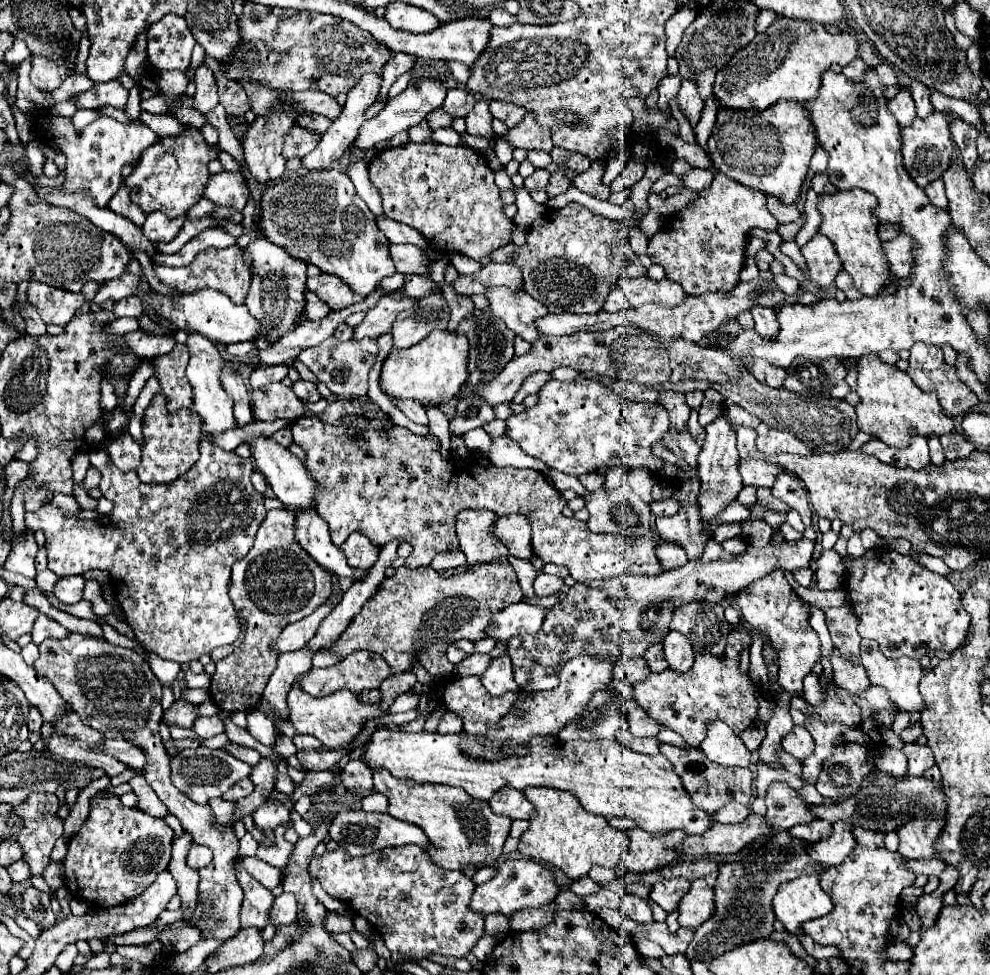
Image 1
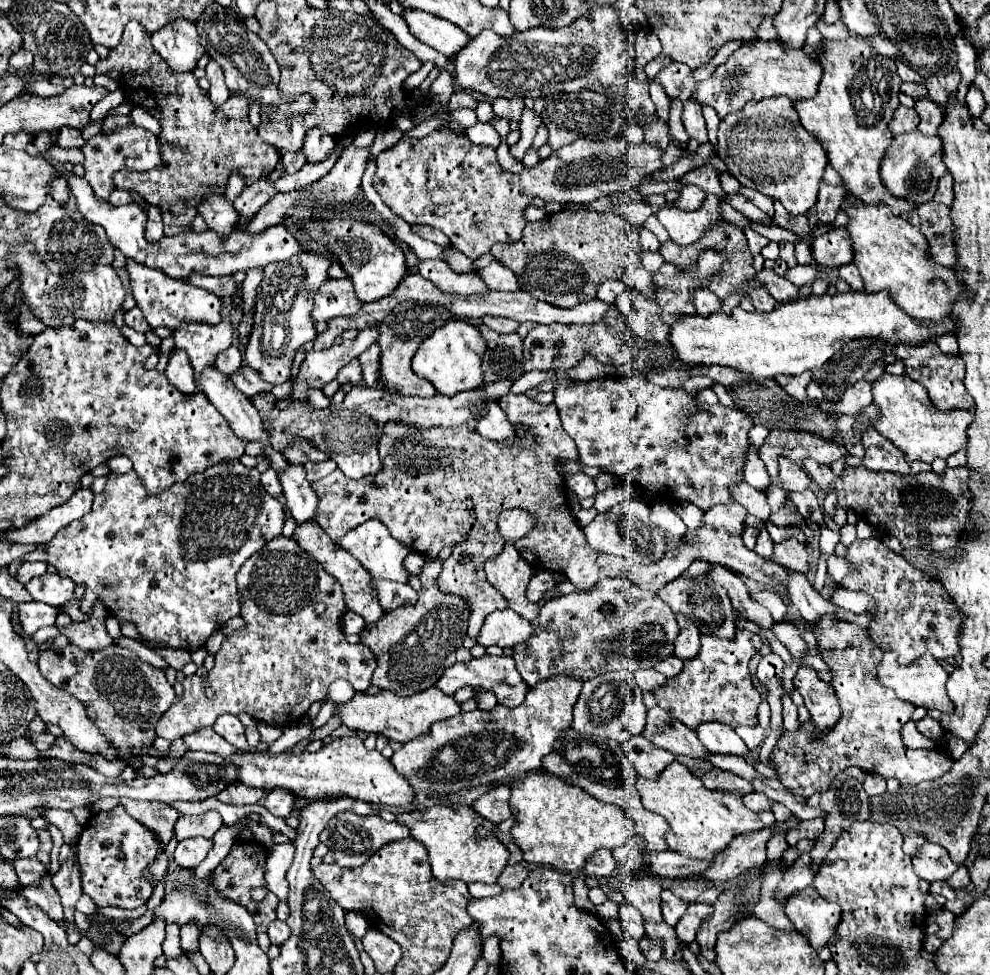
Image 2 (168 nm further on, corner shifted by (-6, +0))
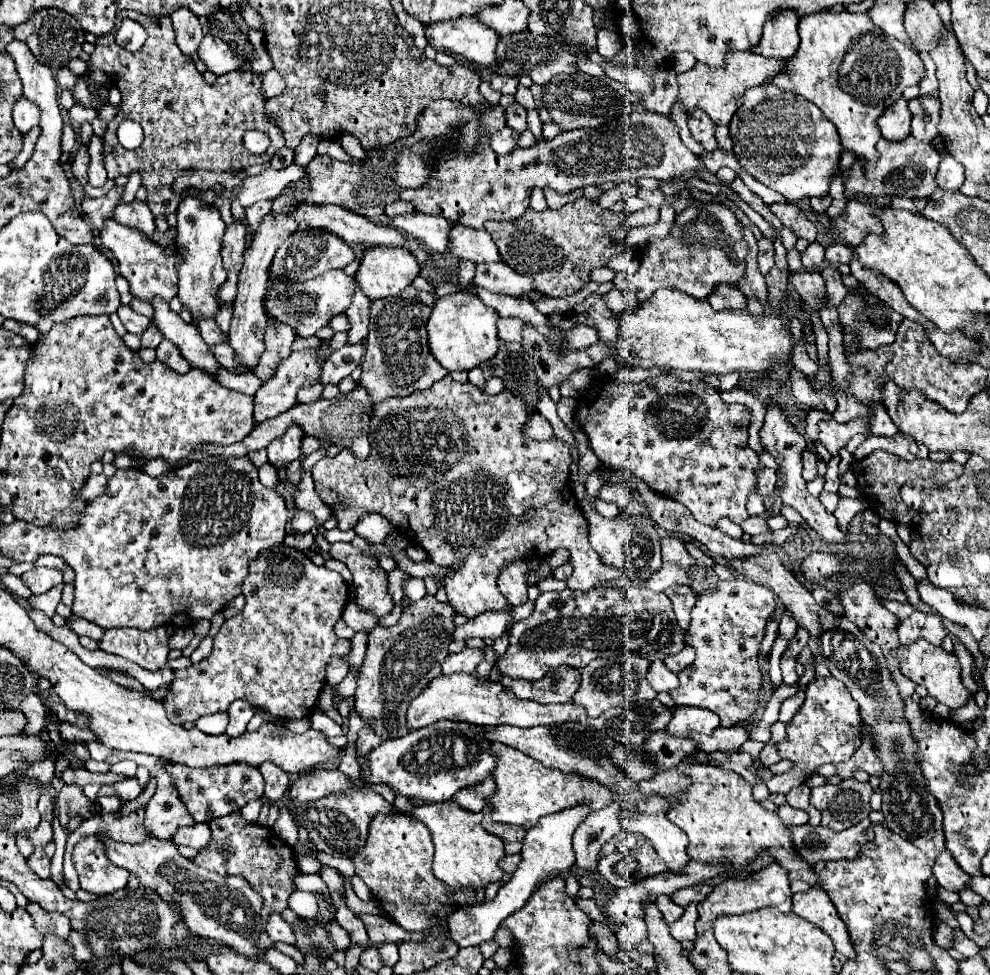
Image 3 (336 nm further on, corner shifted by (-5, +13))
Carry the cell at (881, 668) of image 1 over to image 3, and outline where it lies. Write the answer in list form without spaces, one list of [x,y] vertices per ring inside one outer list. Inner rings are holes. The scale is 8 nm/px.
[[[917,640],[915,644],[909,646],[899,646],[895,650],[891,650],[891,658],[895,658],[899,662],[899,670],[903,672],[903,676],[907,676],[909,680],[913,680],[915,684],[921,684],[929,690],[929,696],[935,698],[941,704],[947,704],[951,710],[961,708],[967,698],[969,692],[963,688],[961,684],[961,666],[955,654],[947,654],[943,648],[929,644],[927,640]]]

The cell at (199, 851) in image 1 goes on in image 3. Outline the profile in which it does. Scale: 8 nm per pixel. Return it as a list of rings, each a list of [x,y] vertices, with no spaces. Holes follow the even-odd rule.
[[[193,824],[193,826],[183,826],[177,830],[173,836],[175,844],[179,846],[191,846],[191,848],[205,848],[211,838],[209,824]]]

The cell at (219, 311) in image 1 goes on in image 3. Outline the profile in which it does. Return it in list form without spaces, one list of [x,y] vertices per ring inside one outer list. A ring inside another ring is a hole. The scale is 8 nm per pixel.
[[[105,222],[105,228],[99,232],[99,238],[103,240],[103,246],[113,252],[113,256],[119,260],[119,274],[129,282],[131,294],[135,298],[151,302],[151,296],[159,296],[167,302],[171,302],[177,296],[177,264],[179,256],[165,254],[165,248],[153,244],[143,232],[135,228],[127,228],[119,222]]]

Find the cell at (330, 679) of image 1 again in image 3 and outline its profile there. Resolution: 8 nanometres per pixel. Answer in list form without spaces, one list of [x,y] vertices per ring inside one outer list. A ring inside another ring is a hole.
[[[279,544],[279,548],[269,548],[267,552],[259,552],[259,556],[255,560],[251,560],[251,564],[249,564],[249,576],[243,580],[241,590],[243,590],[243,596],[245,596],[245,606],[243,606],[243,610],[237,616],[233,616],[233,618],[229,618],[229,620],[223,622],[223,626],[219,628],[219,632],[217,632],[217,636],[213,640],[213,652],[205,660],[201,660],[197,664],[191,664],[185,670],[175,670],[175,678],[171,682],[171,692],[169,692],[167,700],[163,700],[163,708],[165,708],[165,712],[167,712],[167,716],[169,716],[169,720],[173,724],[195,722],[203,714],[225,712],[227,706],[233,700],[247,700],[247,702],[251,702],[253,708],[265,710],[273,718],[281,718],[281,720],[299,720],[299,718],[305,718],[315,708],[315,700],[317,700],[317,694],[321,692],[321,688],[325,684],[325,674],[327,674],[327,666],[329,666],[331,658],[333,656],[347,656],[351,652],[351,640],[341,640],[333,632],[333,626],[341,618],[343,608],[345,608],[347,600],[349,600],[349,586],[347,586],[347,582],[343,580],[343,576],[339,572],[329,570],[327,566],[317,566],[305,554],[301,554],[297,548],[287,546],[287,544]]]

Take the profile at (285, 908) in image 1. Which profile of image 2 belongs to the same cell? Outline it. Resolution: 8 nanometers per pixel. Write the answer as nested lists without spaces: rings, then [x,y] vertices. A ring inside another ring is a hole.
[[[272,921],[272,925],[268,927],[268,937],[270,937],[270,941],[272,941],[272,945],[282,945],[288,937],[290,937],[290,929],[288,929],[288,925],[284,923],[284,921]]]

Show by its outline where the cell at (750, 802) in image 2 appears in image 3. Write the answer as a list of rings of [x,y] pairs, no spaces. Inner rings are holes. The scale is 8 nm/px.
[[[815,678],[809,682],[805,692],[805,702],[793,720],[787,726],[787,738],[777,744],[783,758],[795,762],[795,768],[777,774],[767,780],[767,788],[771,794],[787,794],[791,788],[803,784],[813,768],[827,762],[843,762],[849,760],[853,750],[859,746],[859,704],[851,698],[849,690],[837,678]]]

